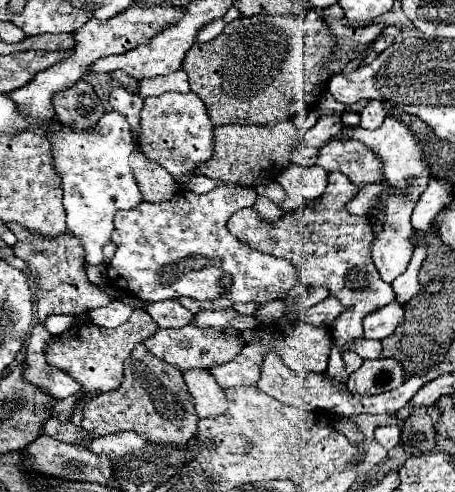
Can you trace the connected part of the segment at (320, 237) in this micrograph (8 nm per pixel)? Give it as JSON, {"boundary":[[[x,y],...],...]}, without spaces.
{"boundary":[[[341,171],[329,173],[327,181],[329,181],[327,189],[319,199],[323,205],[315,205],[317,209],[301,207],[301,209],[283,213],[277,223],[269,223],[261,219],[253,207],[247,207],[231,215],[227,229],[231,235],[245,241],[253,249],[273,255],[273,257],[287,259],[295,265],[299,281],[289,291],[289,295],[283,297],[287,315],[297,313],[297,307],[291,307],[291,305],[295,305],[309,287],[325,287],[329,289],[333,297],[341,301],[343,311],[333,321],[333,337],[337,339],[337,345],[343,349],[341,355],[347,367],[347,375],[351,375],[363,363],[363,359],[349,349],[353,341],[363,337],[363,325],[361,325],[363,317],[371,313],[373,309],[379,309],[381,305],[387,305],[389,301],[393,301],[395,295],[393,295],[391,285],[381,281],[373,265],[371,243],[375,235],[373,235],[373,227],[369,219],[351,215],[343,207],[325,205],[325,203],[349,203],[359,193],[359,187],[355,187]]]}

